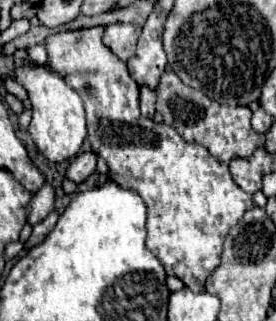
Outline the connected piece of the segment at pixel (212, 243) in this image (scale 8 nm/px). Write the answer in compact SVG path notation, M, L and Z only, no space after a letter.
M93 26L49 36L45 40L47 66L63 76L67 86L71 86L83 98L89 144L93 152L107 162L111 180L115 180L115 184L119 184L121 188L139 192L139 196L147 204L147 250L159 256L167 276L179 278L193 292L203 292L207 276L221 262L223 240L229 228L235 226L249 208L253 208L253 196L243 192L233 182L229 168L217 162L201 144L185 142L175 132L175 128L167 124L155 124L151 120L139 124L143 120L143 116L139 114L139 84L131 78L127 64L103 44L103 32L105 26Z

